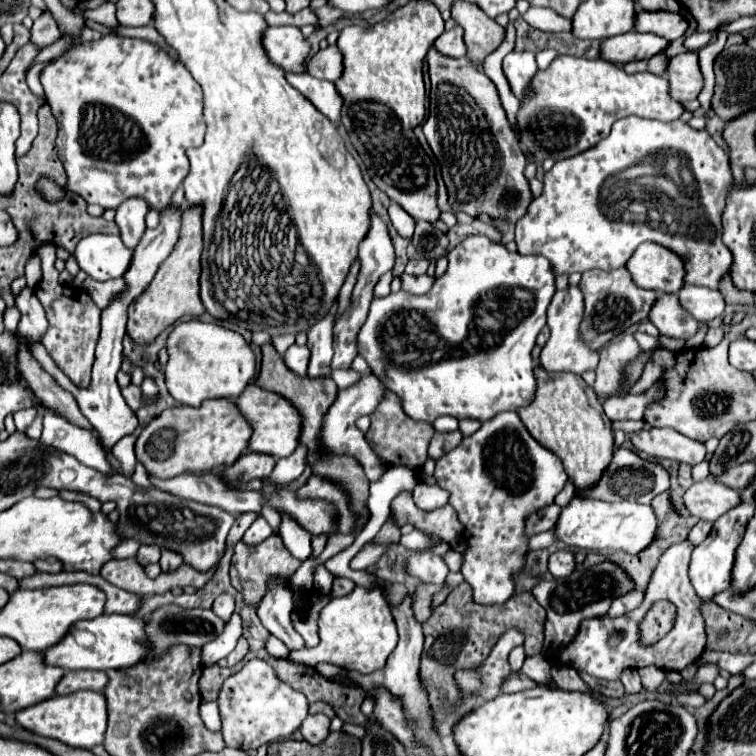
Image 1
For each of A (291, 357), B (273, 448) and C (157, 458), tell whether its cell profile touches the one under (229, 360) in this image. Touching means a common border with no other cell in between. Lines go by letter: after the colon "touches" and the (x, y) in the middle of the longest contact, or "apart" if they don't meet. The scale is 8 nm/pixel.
A: apart
B: touches (242, 391)
C: touches (207, 400)

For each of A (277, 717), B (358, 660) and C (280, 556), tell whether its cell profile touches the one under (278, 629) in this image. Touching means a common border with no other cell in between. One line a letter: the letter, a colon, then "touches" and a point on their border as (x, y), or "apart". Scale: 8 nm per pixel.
A: apart
B: touches (296, 649)
C: touches (267, 582)

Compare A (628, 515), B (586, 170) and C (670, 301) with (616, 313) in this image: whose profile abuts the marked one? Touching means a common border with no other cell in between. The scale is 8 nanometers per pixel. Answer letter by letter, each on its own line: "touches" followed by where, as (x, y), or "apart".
A: apart
B: touches (603, 270)
C: touches (652, 305)

